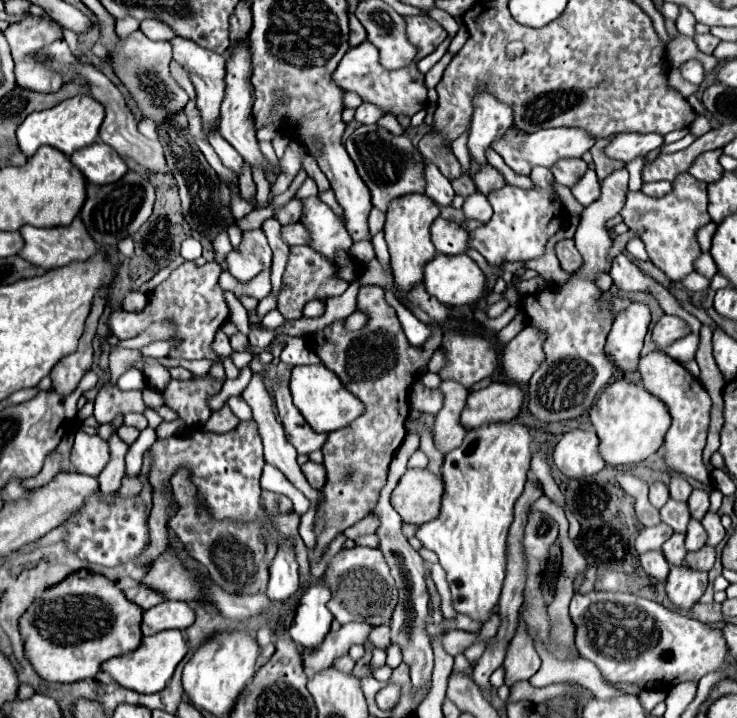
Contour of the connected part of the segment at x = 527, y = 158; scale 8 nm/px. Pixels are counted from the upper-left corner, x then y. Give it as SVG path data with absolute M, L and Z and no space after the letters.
M508 128L508 132L496 142L496 152L516 174L528 176L534 166L552 168L562 158L582 158L582 154L588 152L594 146L594 142L596 140L592 140L592 136L588 136L580 128L548 128L538 130L534 134L520 132L518 128Z

